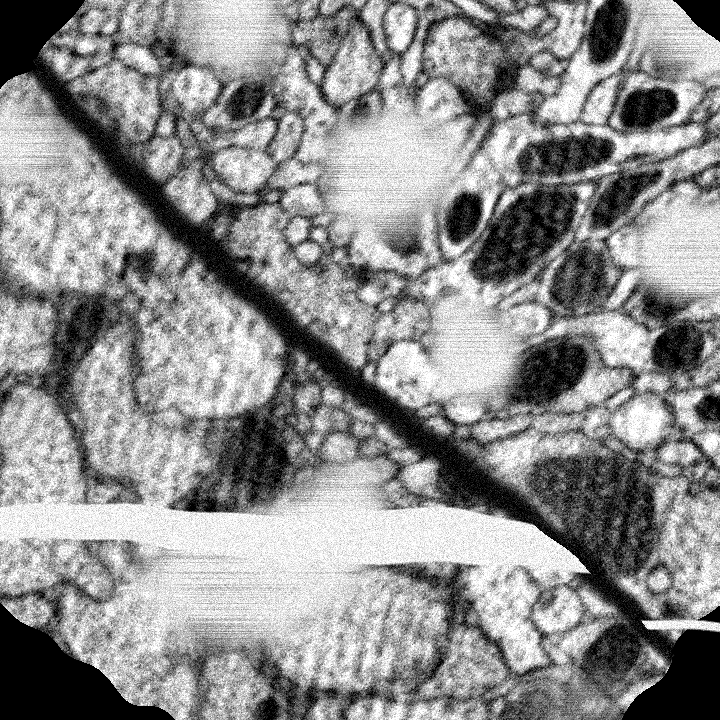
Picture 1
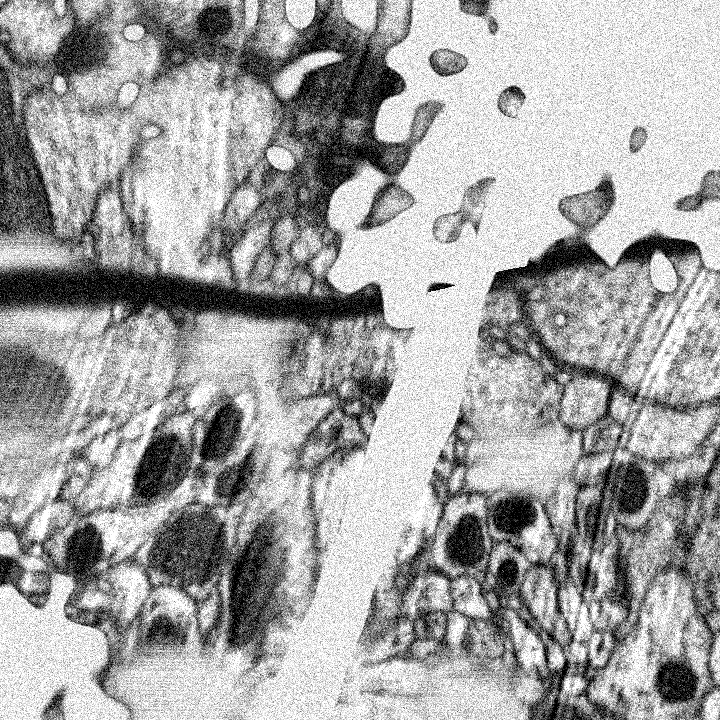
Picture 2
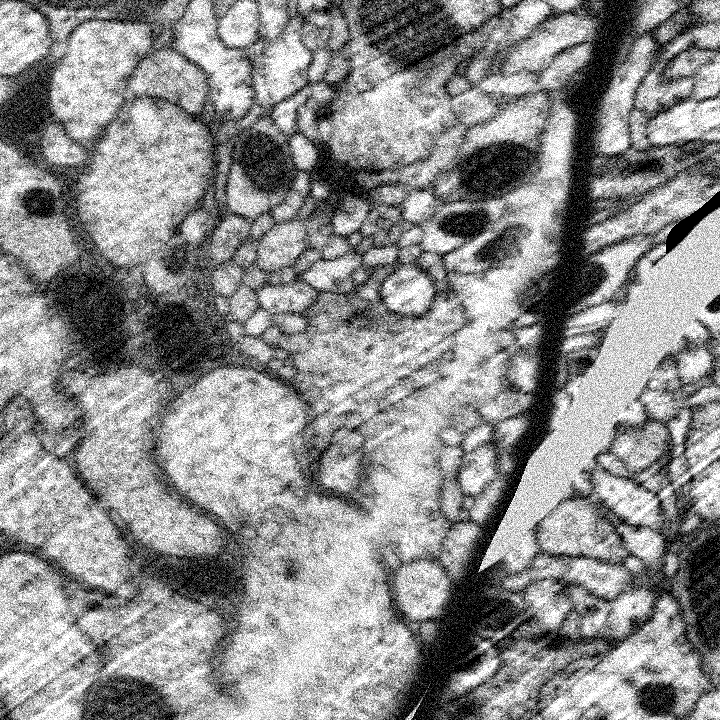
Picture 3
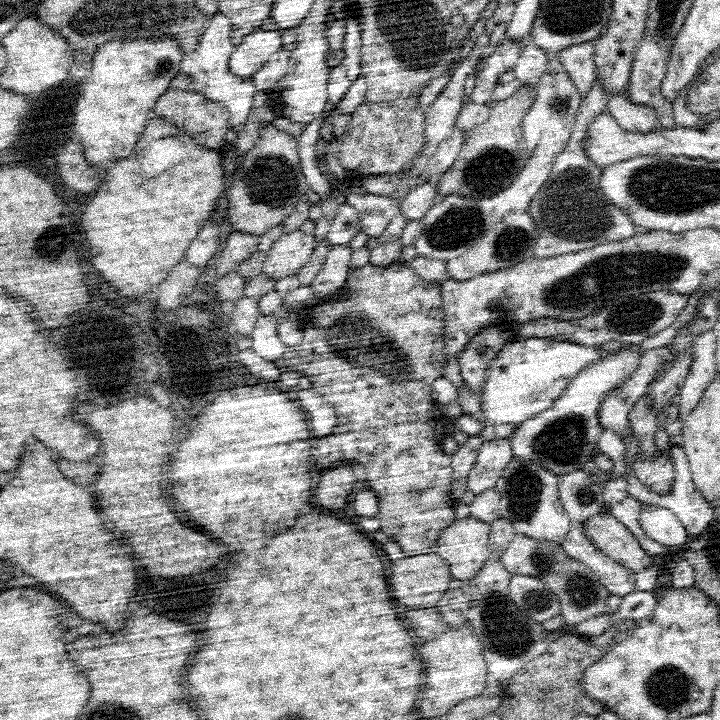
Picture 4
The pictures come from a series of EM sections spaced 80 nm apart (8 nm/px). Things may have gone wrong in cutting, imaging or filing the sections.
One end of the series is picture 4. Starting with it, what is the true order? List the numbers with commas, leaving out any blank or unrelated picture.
4, 2, 3, 1

